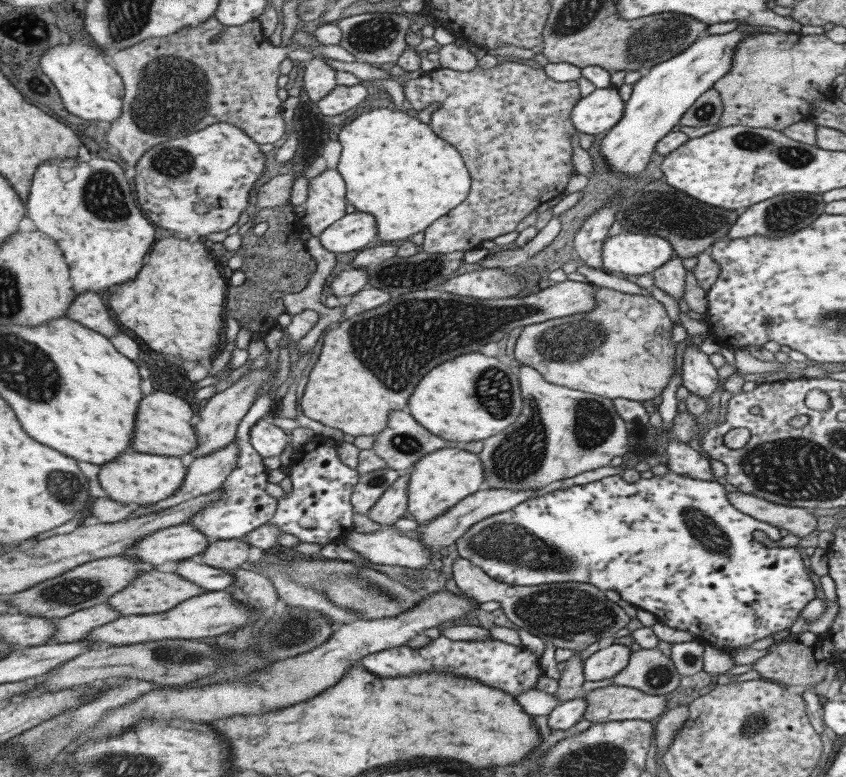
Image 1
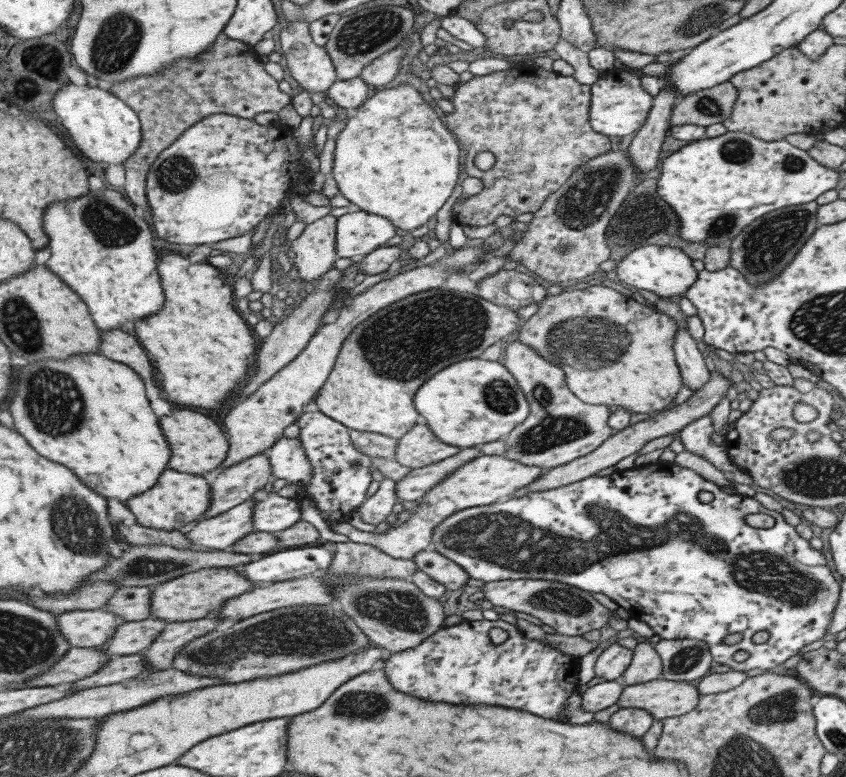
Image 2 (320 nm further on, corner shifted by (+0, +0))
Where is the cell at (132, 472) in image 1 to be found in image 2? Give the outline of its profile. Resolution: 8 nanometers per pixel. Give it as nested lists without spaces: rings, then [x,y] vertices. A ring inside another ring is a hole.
[[[167,468],[156,485],[146,492],[137,494],[133,499],[127,499],[125,506],[135,517],[136,523],[145,528],[155,530],[179,531],[186,530],[191,523],[202,518],[209,507],[210,488],[201,475],[187,474]]]

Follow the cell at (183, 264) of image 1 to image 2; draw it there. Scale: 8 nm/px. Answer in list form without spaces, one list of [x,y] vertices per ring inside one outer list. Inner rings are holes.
[[[171,254],[161,258],[161,282],[165,282],[165,294],[169,294],[169,302],[165,302],[165,310],[161,310],[157,318],[147,318],[147,322],[141,322],[141,318],[135,320],[135,337],[153,360],[156,373],[161,374],[161,390],[169,402],[190,408],[197,406],[217,410],[227,404],[234,391],[241,387],[241,380],[247,376],[251,358],[259,349],[261,340],[247,322],[235,314],[231,302],[232,278],[225,271],[214,268],[206,261],[189,264],[185,258]]]

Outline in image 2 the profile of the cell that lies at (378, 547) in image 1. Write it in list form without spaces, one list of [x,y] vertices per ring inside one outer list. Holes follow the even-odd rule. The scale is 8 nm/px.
[[[430,549],[413,555],[417,570],[442,584],[446,590],[457,590],[467,582],[468,574],[457,563]]]

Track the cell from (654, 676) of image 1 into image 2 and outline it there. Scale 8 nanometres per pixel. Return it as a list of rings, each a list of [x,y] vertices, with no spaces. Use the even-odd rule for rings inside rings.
[[[644,641],[636,642],[632,650],[632,659],[625,672],[616,681],[622,686],[636,685],[660,678],[662,662],[652,645]]]

